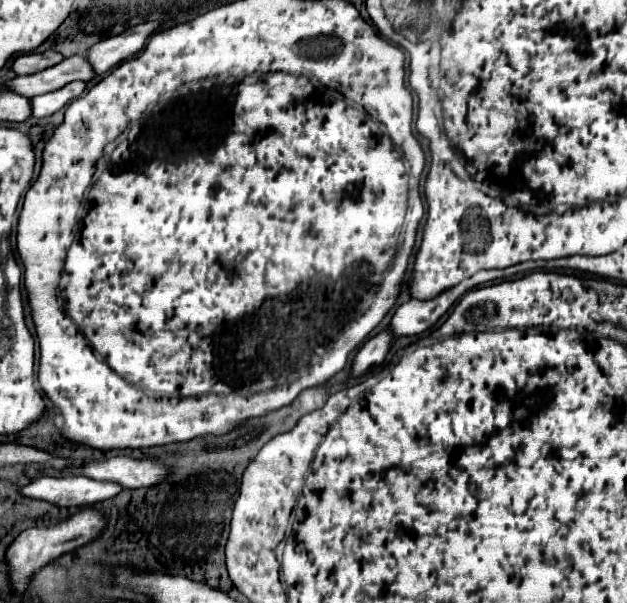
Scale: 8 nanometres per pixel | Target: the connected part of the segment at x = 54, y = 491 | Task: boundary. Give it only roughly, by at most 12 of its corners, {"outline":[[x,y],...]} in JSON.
{"outline":[[41,477],[21,497],[81,507],[115,497],[119,485],[89,477]]}

